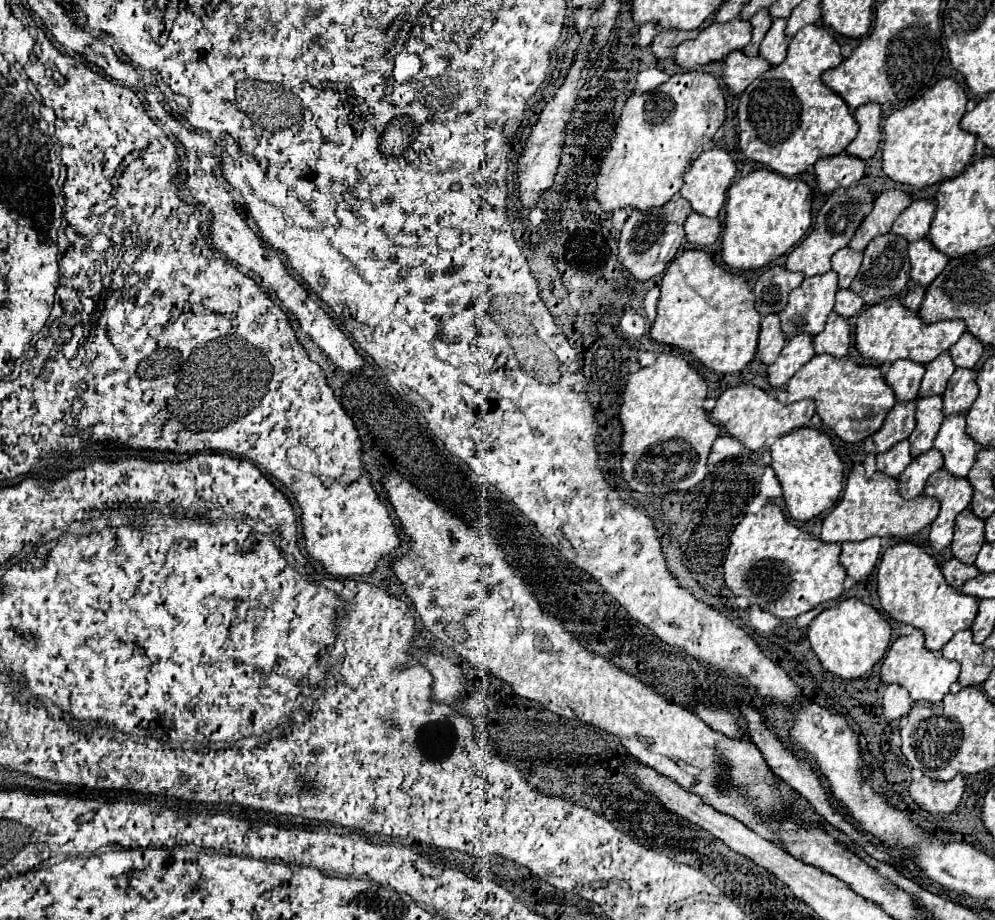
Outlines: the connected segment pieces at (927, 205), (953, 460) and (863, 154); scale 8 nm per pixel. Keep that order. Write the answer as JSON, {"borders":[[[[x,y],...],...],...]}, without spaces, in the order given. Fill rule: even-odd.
{"borders":[[[[915,200],[905,212],[901,212],[891,232],[905,236],[909,242],[925,238],[933,222],[933,212],[935,212],[933,200]]],[[[947,416],[945,422],[941,424],[941,430],[935,438],[935,448],[941,450],[943,458],[945,458],[945,468],[955,474],[955,476],[967,476],[967,472],[971,470],[971,466],[975,464],[975,456],[979,452],[979,444],[965,432],[965,416]]],[[[871,102],[871,104],[863,104],[861,108],[857,108],[855,112],[855,120],[859,122],[859,134],[855,136],[855,140],[847,146],[847,152],[857,156],[857,158],[871,158],[877,154],[881,140],[883,140],[883,132],[881,132],[881,104]]]]}

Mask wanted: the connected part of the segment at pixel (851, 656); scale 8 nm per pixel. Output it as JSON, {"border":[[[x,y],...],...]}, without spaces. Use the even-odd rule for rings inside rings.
{"border":[[[847,598],[835,608],[823,610],[807,628],[807,640],[819,656],[823,668],[847,680],[861,678],[885,656],[891,644],[891,634],[893,630],[887,618],[873,606],[863,604],[859,598]]]}

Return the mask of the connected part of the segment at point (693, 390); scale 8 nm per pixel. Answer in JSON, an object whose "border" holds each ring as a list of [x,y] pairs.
{"border":[[[671,352],[661,354],[653,366],[629,376],[623,392],[619,418],[623,424],[623,476],[627,484],[643,494],[689,490],[707,474],[707,456],[721,434],[721,426],[709,420],[703,408],[707,382],[687,360]]]}

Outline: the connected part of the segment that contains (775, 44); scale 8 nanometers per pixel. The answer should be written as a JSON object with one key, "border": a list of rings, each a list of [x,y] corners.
{"border":[[[773,20],[771,30],[767,32],[765,40],[759,46],[759,54],[771,62],[771,66],[777,66],[785,60],[789,38],[785,36],[785,24],[787,20]]]}

